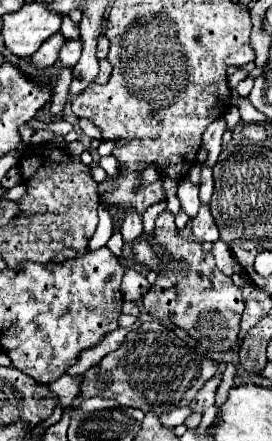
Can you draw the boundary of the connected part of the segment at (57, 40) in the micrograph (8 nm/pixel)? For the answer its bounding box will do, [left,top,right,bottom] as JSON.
[30,32,66,72]

